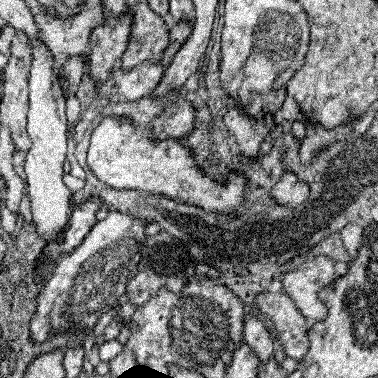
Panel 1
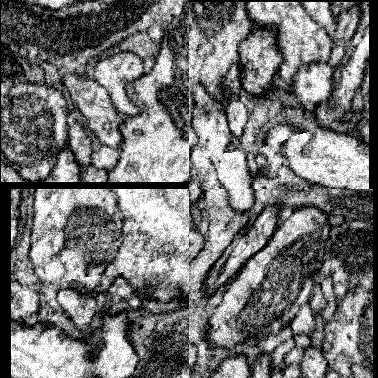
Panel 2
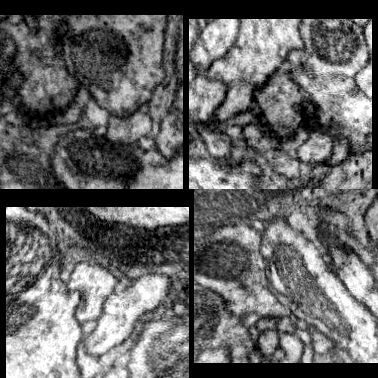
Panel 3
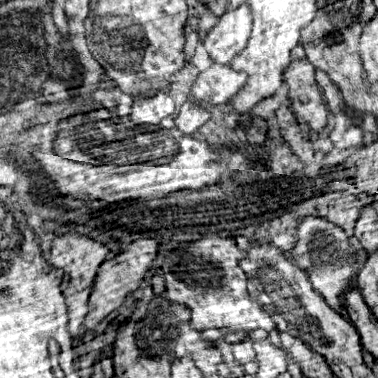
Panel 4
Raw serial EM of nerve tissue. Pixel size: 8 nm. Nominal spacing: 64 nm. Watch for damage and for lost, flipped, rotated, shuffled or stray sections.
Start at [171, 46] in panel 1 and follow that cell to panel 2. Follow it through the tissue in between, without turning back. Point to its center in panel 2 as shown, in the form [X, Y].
[347, 22]

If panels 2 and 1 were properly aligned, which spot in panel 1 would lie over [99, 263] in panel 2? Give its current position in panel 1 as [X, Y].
[285, 67]

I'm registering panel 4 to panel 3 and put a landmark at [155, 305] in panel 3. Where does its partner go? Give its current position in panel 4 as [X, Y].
[136, 274]

